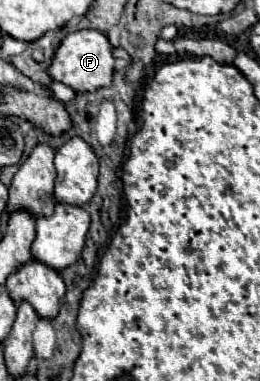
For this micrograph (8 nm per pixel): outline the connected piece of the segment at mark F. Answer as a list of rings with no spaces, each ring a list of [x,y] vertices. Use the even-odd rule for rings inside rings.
[[[78,30],[68,34],[52,56],[52,66],[48,66],[48,76],[56,82],[66,84],[74,92],[94,92],[102,86],[110,86],[114,72],[114,56],[112,46],[106,34],[98,30]]]

